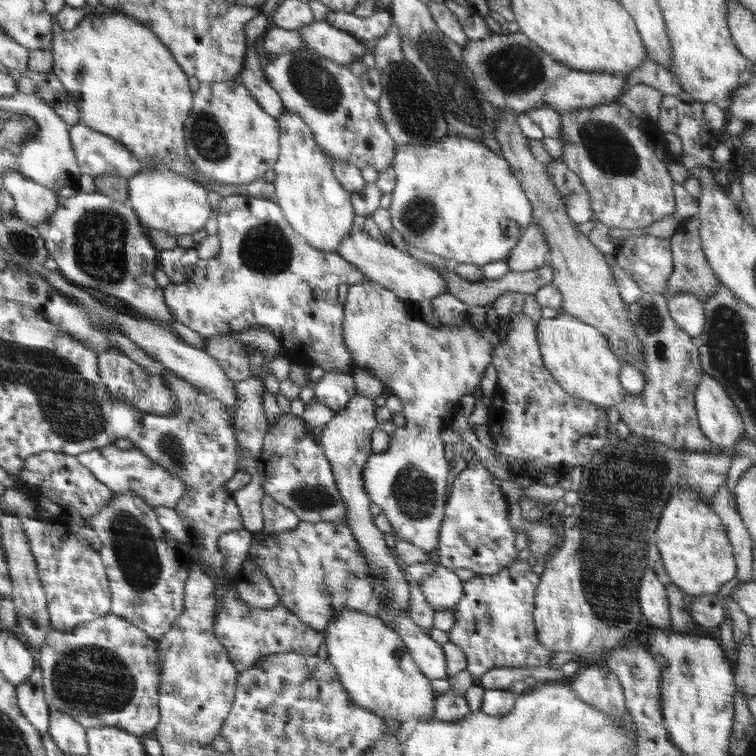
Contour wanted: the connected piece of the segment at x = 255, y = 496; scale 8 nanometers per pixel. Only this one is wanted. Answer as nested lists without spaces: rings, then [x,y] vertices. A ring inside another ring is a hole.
[[[252,457],[241,458],[246,472],[251,475],[251,481],[240,490],[234,492],[239,512],[242,516],[243,527],[250,532],[264,530],[261,510],[262,497],[264,496],[260,476],[258,476],[257,459]]]

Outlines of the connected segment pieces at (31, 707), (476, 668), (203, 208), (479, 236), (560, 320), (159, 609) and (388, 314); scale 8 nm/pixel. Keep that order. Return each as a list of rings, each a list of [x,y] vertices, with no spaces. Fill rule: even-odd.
[[[36,666],[33,674],[18,686],[18,704],[23,716],[40,732],[48,733],[49,705],[43,692],[43,675]]]
[[[517,559],[510,566],[493,575],[478,575],[472,579],[462,581],[464,595],[452,609],[456,623],[452,625],[447,640],[451,641],[465,655],[466,671],[472,678],[482,677],[488,670],[494,668],[531,668],[549,667],[555,652],[549,650],[539,642],[533,619],[535,607],[536,585],[540,582],[538,574],[532,571],[533,565],[528,560]]]
[[[166,169],[143,171],[129,180],[129,198],[139,222],[144,228],[164,230],[171,236],[182,234],[192,236],[193,233],[205,228],[212,213],[208,200],[208,191],[193,178],[175,174]]]
[[[450,136],[436,141],[434,144],[418,144],[418,145],[396,145],[393,166],[391,167],[395,173],[395,186],[392,196],[392,204],[388,206],[388,212],[393,224],[393,230],[402,236],[402,240],[406,241],[410,246],[424,250],[424,252],[432,252],[442,258],[447,259],[454,264],[470,263],[482,266],[495,260],[503,260],[508,256],[512,247],[518,243],[523,233],[532,225],[534,221],[532,215],[532,206],[520,185],[520,182],[513,175],[509,163],[504,157],[498,156],[496,152],[487,147],[483,142],[468,139],[466,137]]]
[[[560,312],[552,319],[540,319],[537,339],[544,366],[570,396],[606,409],[617,405],[627,394],[620,384],[621,360],[612,352],[602,333],[579,317]]]
[[[134,491],[114,493],[110,503],[89,520],[88,525],[102,542],[99,553],[112,593],[110,613],[122,615],[132,625],[144,630],[147,636],[162,637],[172,628],[172,622],[184,612],[184,588],[189,568],[194,564],[191,554],[186,548],[173,546],[172,537],[160,526],[153,508]]]
[[[364,279],[348,288],[348,298],[343,305],[343,332],[344,345],[348,354],[352,355],[352,370],[350,374],[336,374],[324,372],[322,378],[315,382],[313,402],[325,404],[332,410],[346,409],[348,401],[355,395],[354,369],[360,367],[368,373],[378,377],[384,386],[390,386],[394,396],[398,396],[403,405],[402,414],[406,419],[404,427],[396,428],[392,434],[390,445],[383,453],[373,453],[364,470],[362,481],[364,491],[370,497],[370,503],[378,504],[382,513],[386,515],[394,532],[402,540],[406,540],[431,555],[435,561],[438,550],[440,524],[444,520],[444,508],[448,503],[451,468],[444,456],[445,444],[441,440],[442,422],[444,418],[452,418],[460,412],[461,398],[472,395],[474,389],[480,386],[480,379],[484,375],[487,365],[492,362],[492,355],[500,343],[500,333],[486,329],[474,328],[467,314],[466,323],[462,325],[444,325],[426,323],[417,320],[416,315],[404,308],[402,299],[396,297],[394,292],[384,288],[377,282]]]

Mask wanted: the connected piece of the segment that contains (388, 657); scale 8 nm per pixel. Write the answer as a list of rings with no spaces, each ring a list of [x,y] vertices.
[[[342,608],[328,620],[324,634],[327,660],[336,670],[339,682],[353,704],[372,711],[382,719],[396,720],[402,724],[411,719],[420,722],[433,719],[436,696],[431,680],[420,673],[400,636],[380,617]]]

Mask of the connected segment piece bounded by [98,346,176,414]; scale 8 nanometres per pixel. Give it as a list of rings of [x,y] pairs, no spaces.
[[[117,346],[100,353],[98,358],[98,373],[104,381],[108,393],[116,401],[124,401],[136,409],[154,414],[170,414],[176,410],[176,395],[162,376],[155,376],[144,371],[142,366],[124,355]]]

